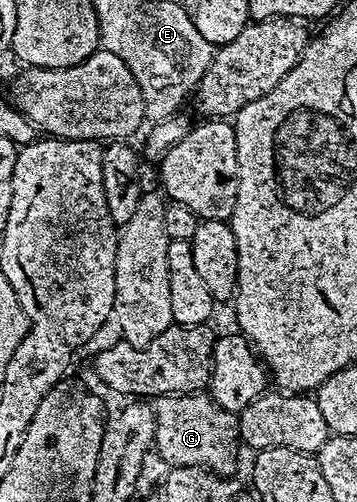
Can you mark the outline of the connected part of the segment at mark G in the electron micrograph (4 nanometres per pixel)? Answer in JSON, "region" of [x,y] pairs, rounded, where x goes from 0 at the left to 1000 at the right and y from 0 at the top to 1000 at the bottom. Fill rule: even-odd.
{"region":[[[571,783],[543,787],[445,787],[429,797],[434,815],[437,902],[476,930],[563,930],[611,948],[647,948],[655,938],[655,890],[669,876],[664,829],[622,817],[591,789]]]}

